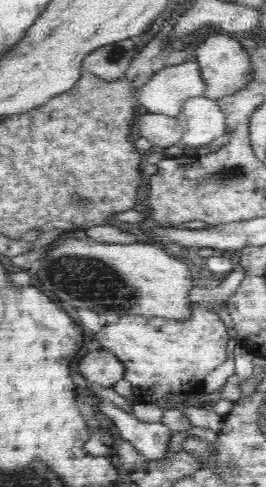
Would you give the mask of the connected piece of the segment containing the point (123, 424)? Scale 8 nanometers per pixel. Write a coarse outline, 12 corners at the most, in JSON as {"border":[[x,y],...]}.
{"border":[[106,401],[98,409],[148,460],[163,460],[172,431]]}

